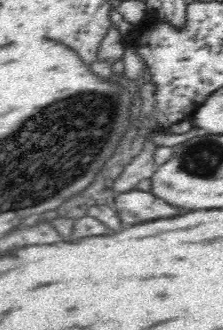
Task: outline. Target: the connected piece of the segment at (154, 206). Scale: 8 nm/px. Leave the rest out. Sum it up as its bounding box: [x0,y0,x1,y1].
[114,189,184,223]

